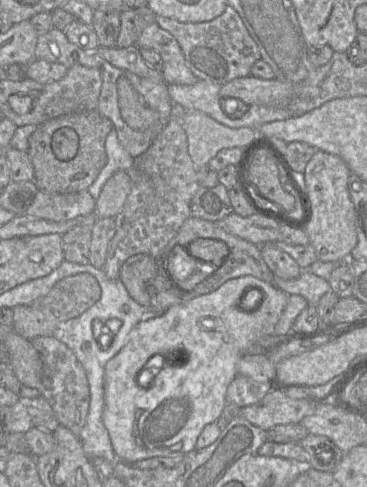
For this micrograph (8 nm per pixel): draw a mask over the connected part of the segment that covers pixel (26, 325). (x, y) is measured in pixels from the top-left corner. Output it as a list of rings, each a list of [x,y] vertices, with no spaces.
[[[80,273],[58,281],[44,296],[28,305],[17,305],[13,310],[12,329],[31,340],[34,337],[53,336],[57,325],[73,319],[96,303],[101,296],[97,280],[89,273]]]

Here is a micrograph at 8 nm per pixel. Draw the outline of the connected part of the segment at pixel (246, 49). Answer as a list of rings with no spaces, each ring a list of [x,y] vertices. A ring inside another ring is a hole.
[[[228,5],[215,19],[206,22],[180,22],[156,15],[156,23],[178,41],[186,63],[199,80],[223,85],[233,79],[251,75],[253,64],[261,59],[259,48],[237,11]]]

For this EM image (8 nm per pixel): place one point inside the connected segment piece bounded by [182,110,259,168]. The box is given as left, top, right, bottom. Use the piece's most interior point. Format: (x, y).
(206, 137)

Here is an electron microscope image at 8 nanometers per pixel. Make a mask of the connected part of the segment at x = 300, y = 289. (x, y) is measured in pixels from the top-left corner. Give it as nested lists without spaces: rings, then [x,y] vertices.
[[[304,269],[297,278],[291,280],[275,276],[274,284],[287,295],[303,296],[308,304],[317,304],[325,293],[332,290],[327,280]]]

